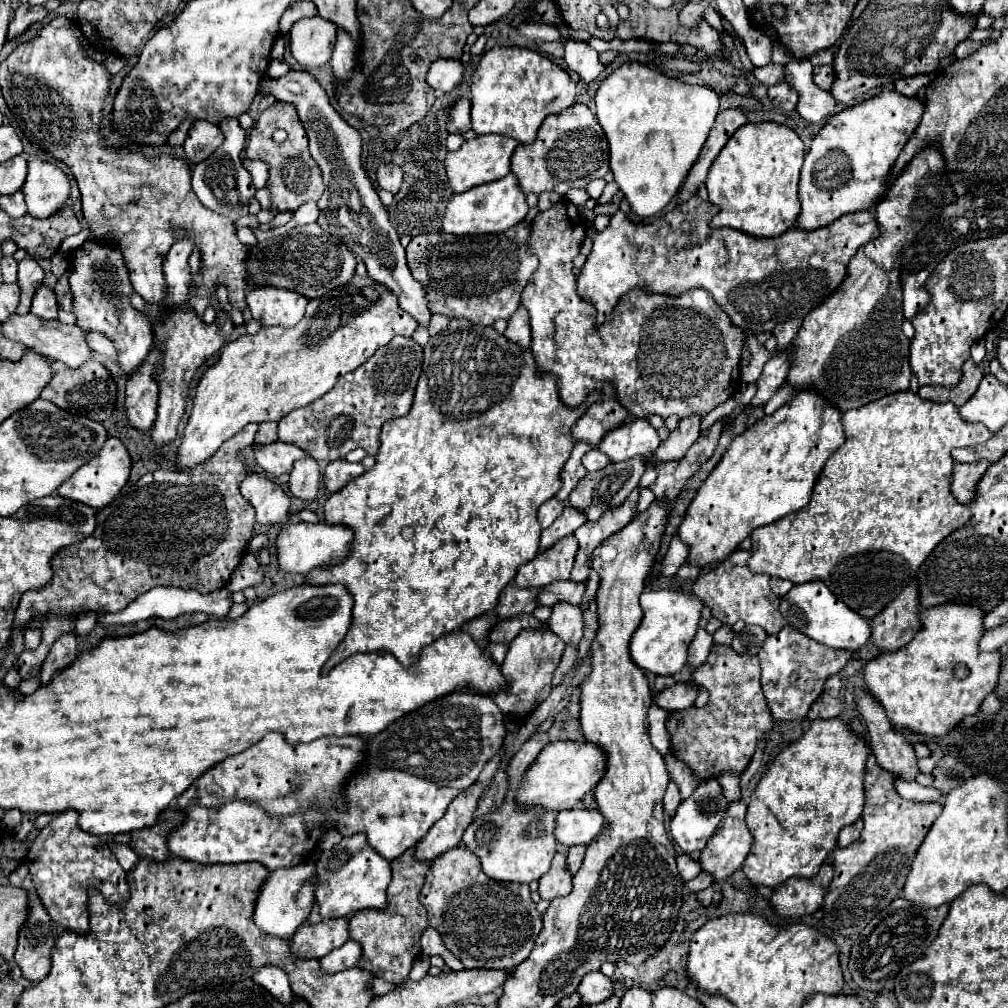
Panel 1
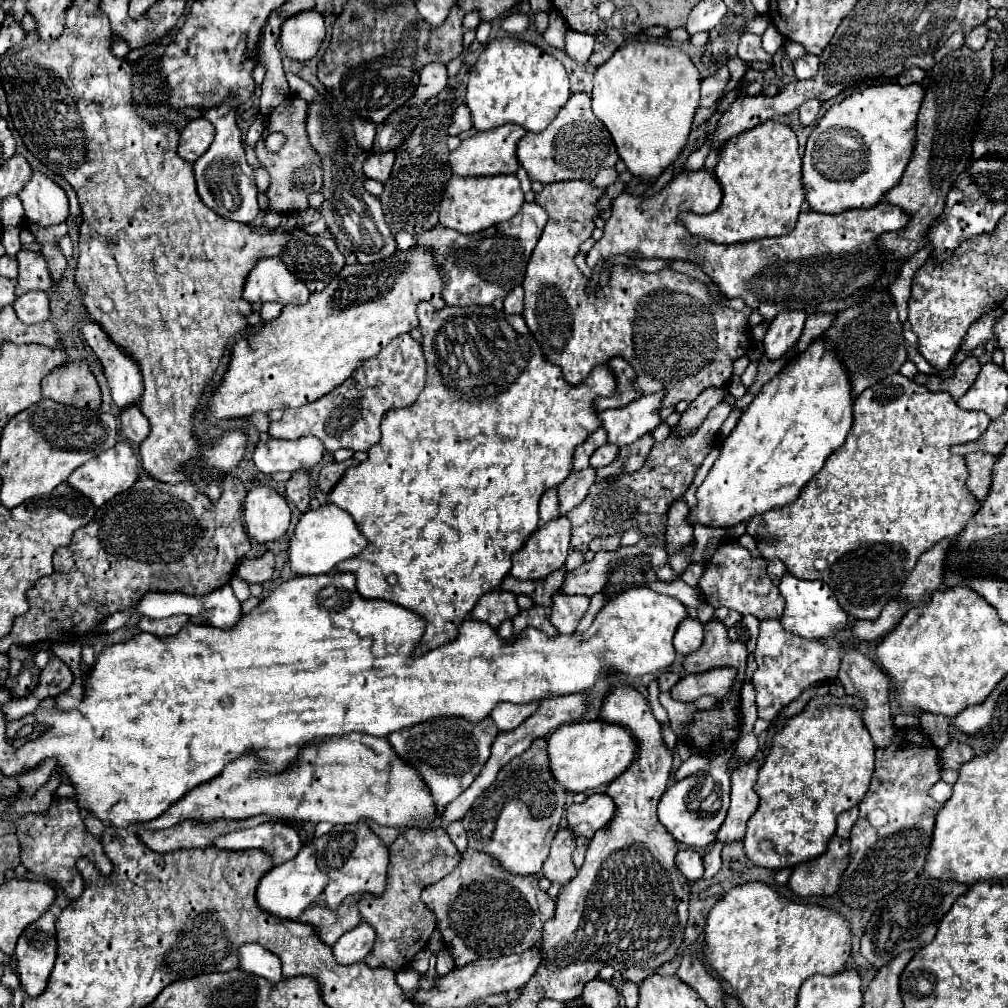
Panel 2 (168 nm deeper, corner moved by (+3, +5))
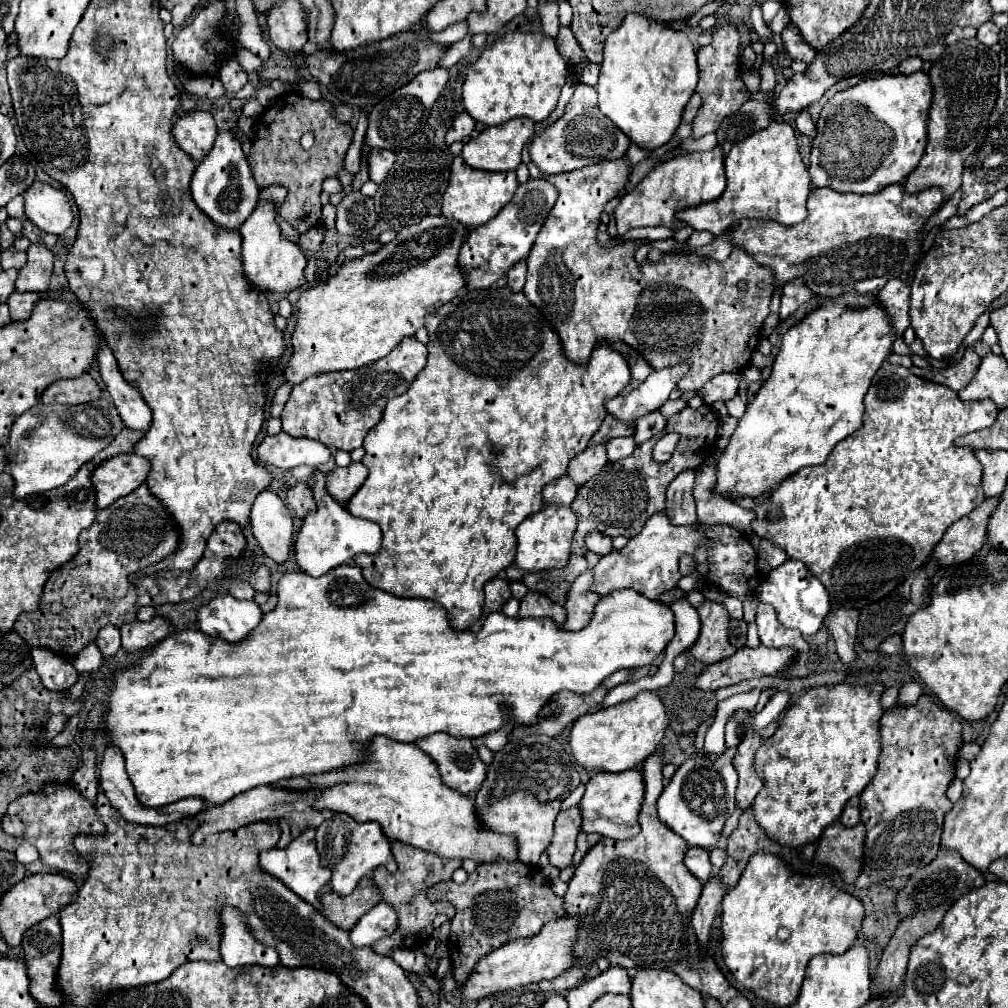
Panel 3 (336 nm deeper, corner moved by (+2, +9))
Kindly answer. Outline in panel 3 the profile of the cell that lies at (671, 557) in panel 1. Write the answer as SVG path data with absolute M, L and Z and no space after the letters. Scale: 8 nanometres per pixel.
M683 471L667 489L667 517L671 525L693 525L697 521L693 479L695 471Z

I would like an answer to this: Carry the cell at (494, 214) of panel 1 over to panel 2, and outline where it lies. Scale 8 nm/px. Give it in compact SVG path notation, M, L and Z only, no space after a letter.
M452 175L440 205L440 225L456 229L460 233L478 233L500 221L514 217L524 203L524 193L516 175L494 175L494 177L458 177Z

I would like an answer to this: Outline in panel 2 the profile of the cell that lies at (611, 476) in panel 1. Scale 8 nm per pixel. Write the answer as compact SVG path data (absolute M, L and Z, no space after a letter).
M646 433L644 437L640 437L632 445L624 445L618 453L618 459L612 465L598 469L598 479L614 477L620 473L632 473L632 471L640 469L640 465L644 465L644 457L650 453L652 445L654 445L652 433Z

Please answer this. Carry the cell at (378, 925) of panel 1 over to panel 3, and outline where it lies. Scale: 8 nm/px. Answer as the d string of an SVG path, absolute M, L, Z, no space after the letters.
M393 843L391 845L393 849L393 857L397 861L397 873L387 873L385 869L377 869L373 873L373 883L375 887L379 889L381 897L385 903L393 905L393 909L397 911L397 917L399 917L399 925L397 925L397 931L391 933L389 937L383 937L381 941L375 941L371 945L371 949L377 953L377 955L391 955L391 951L395 949L415 949L419 939L421 943L425 939L431 937L433 933L433 919L443 913L447 915L449 919L455 915L455 909L453 905L435 905L433 901L427 899L427 887L439 883L439 881L447 881L451 879L453 871L461 867L461 861L457 859L443 859L443 857L437 857L433 853L425 853L423 849L415 849L413 845L405 845L405 843Z

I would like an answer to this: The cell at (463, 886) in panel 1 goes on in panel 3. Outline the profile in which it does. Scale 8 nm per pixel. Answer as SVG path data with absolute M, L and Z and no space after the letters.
M493 861L493 863L479 863L479 867L469 873L467 881L457 885L453 881L441 881L439 885L433 885L427 889L427 897L431 901L449 901L455 907L455 917L451 919L451 935L449 935L449 951L451 951L451 965L453 975L457 983L465 983L465 977L471 973L473 965L487 953L507 945L513 939L521 937L533 937L541 931L541 927L553 919L559 919L565 915L563 911L563 899L557 897L541 871L533 865L523 865L521 861Z

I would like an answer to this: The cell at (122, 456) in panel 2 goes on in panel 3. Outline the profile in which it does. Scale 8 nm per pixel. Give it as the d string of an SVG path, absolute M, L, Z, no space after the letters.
M123 453L121 457L111 457L109 461L97 465L91 477L97 493L97 507L105 509L115 499L137 489L145 483L147 473L149 461L137 453Z

